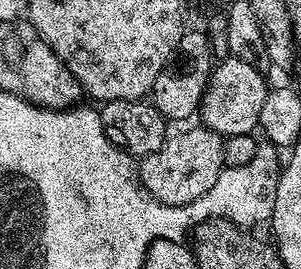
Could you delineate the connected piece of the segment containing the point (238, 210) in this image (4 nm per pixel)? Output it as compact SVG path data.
M273 146L258 147L255 158L247 162L247 166L234 168L222 167L219 178L203 198L195 198L195 202L183 206L171 206L159 202L159 232L163 233L163 240L184 241L190 235L191 229L203 220L224 218L246 230L252 229L252 224L261 224L270 219L275 206L275 190L279 175L277 164L278 149Z

